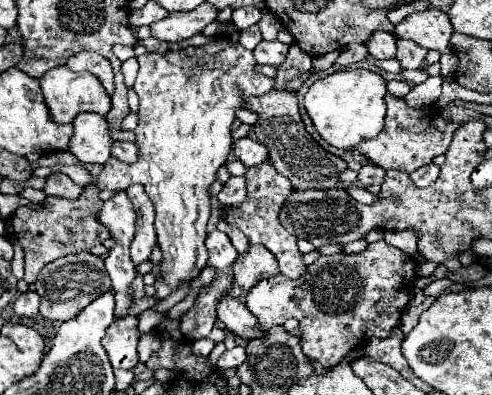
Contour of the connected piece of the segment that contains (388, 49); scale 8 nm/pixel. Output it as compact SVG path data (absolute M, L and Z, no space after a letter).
M373 32L365 42L365 46L367 46L367 52L377 60L395 56L395 36L389 32Z

